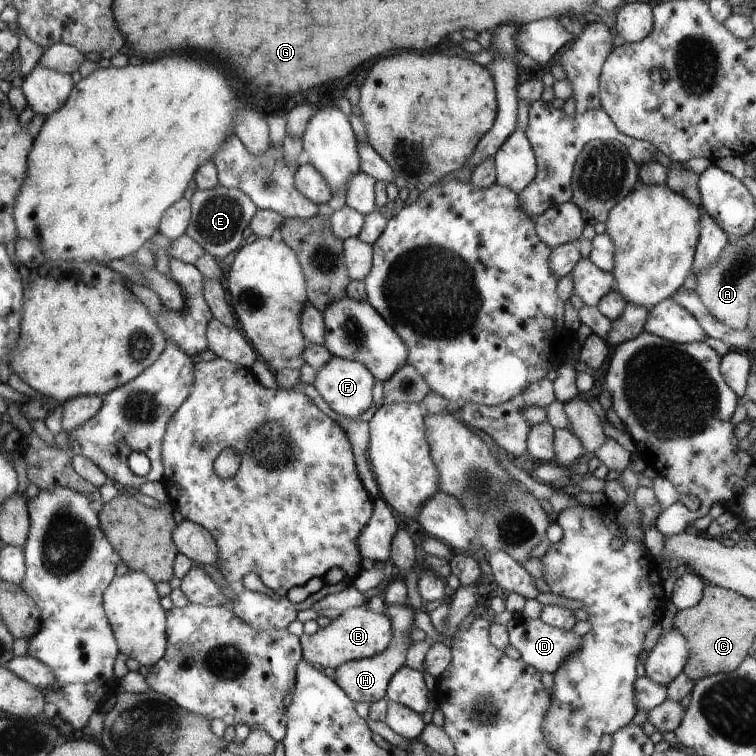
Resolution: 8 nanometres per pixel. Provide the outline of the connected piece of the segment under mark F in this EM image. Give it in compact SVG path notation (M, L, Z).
M332 357L328 364L325 364L318 372L313 382L320 396L334 412L346 416L346 418L356 419L362 412L366 412L372 406L372 386L374 386L374 376L365 364L358 361Z

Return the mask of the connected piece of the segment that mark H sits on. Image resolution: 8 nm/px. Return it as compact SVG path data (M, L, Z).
M385 602L383 612L392 621L394 630L393 640L389 646L377 655L365 659L348 661L334 669L336 671L334 680L337 681L337 683L345 689L345 692L355 701L374 704L377 700L386 698L388 686L389 683L392 682L393 676L408 662L409 648L414 642L410 638L410 632L417 629L416 625L414 625L414 611L415 610L408 603Z

